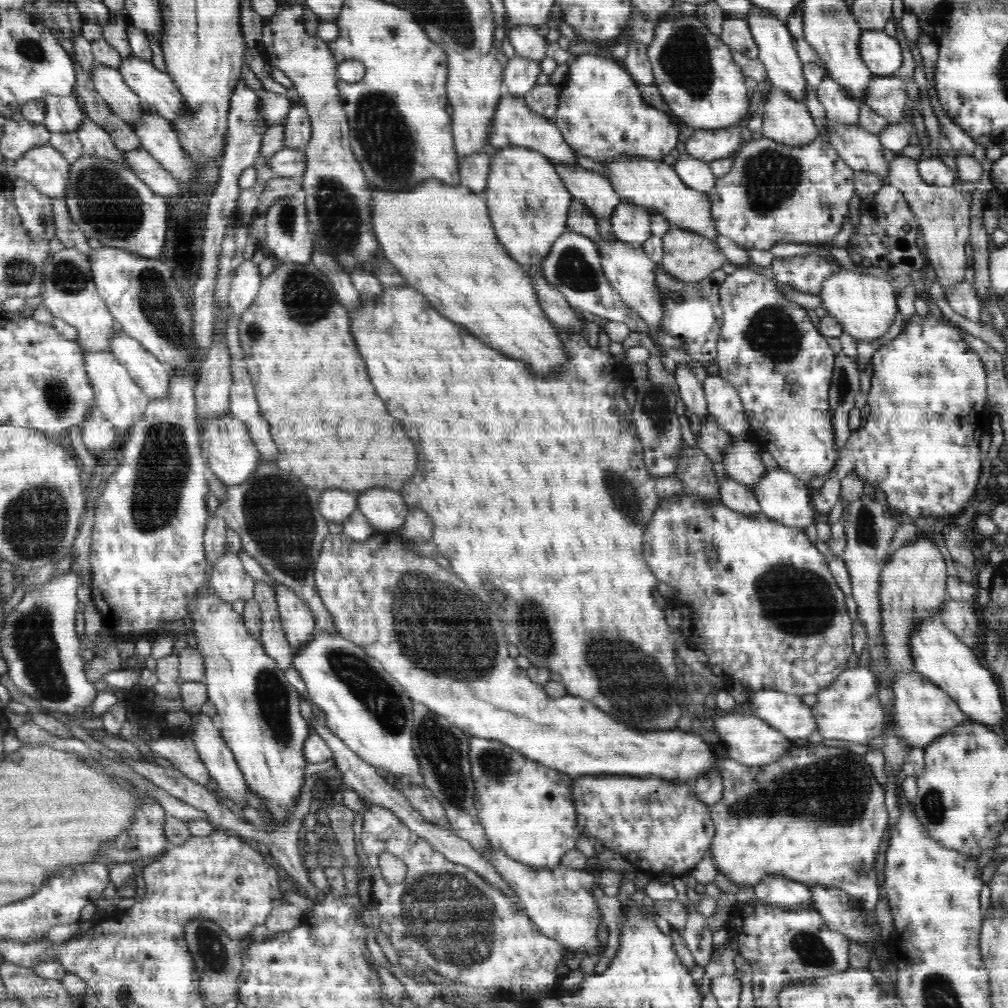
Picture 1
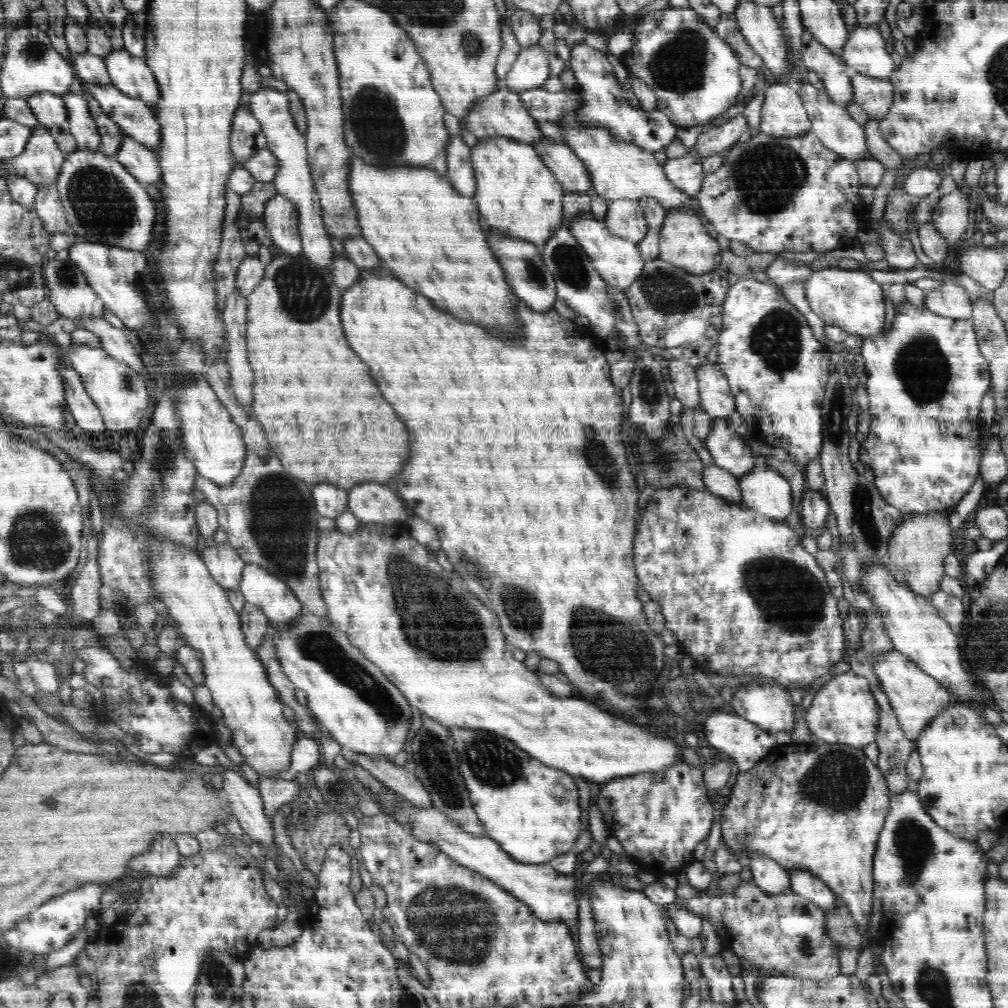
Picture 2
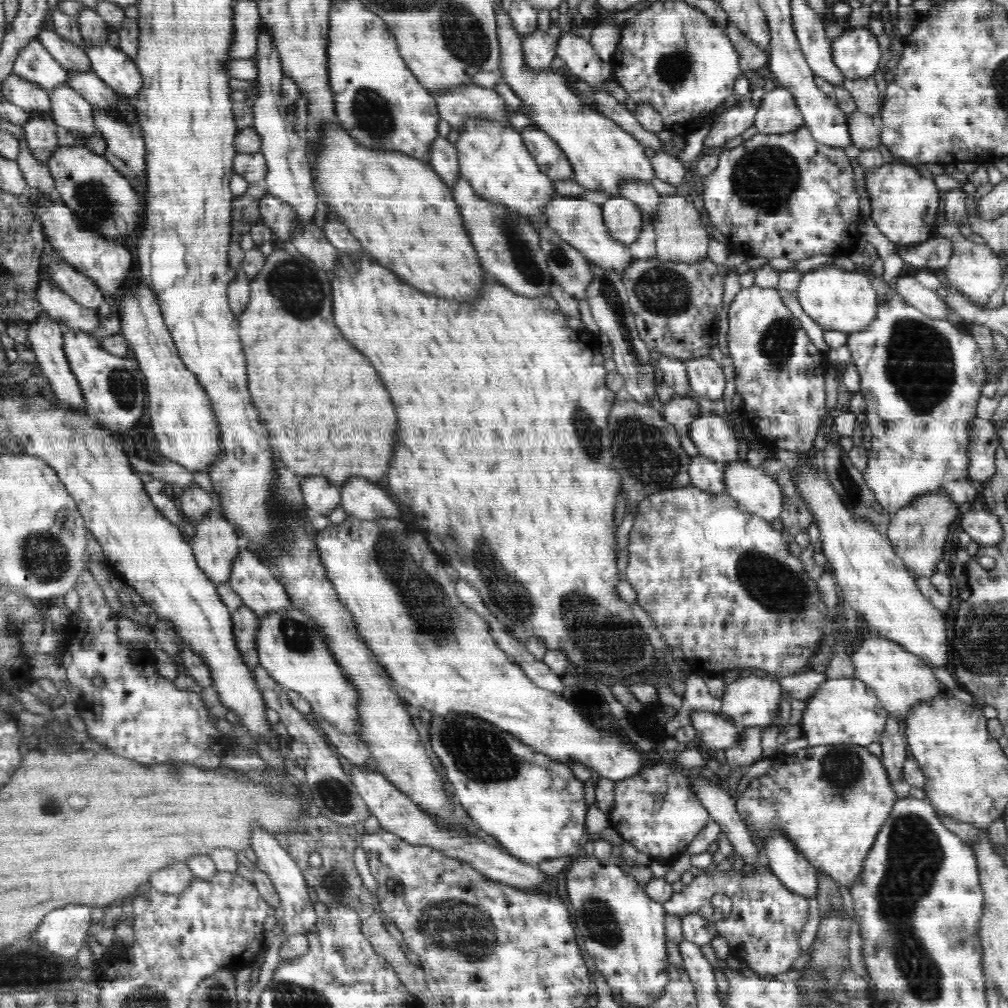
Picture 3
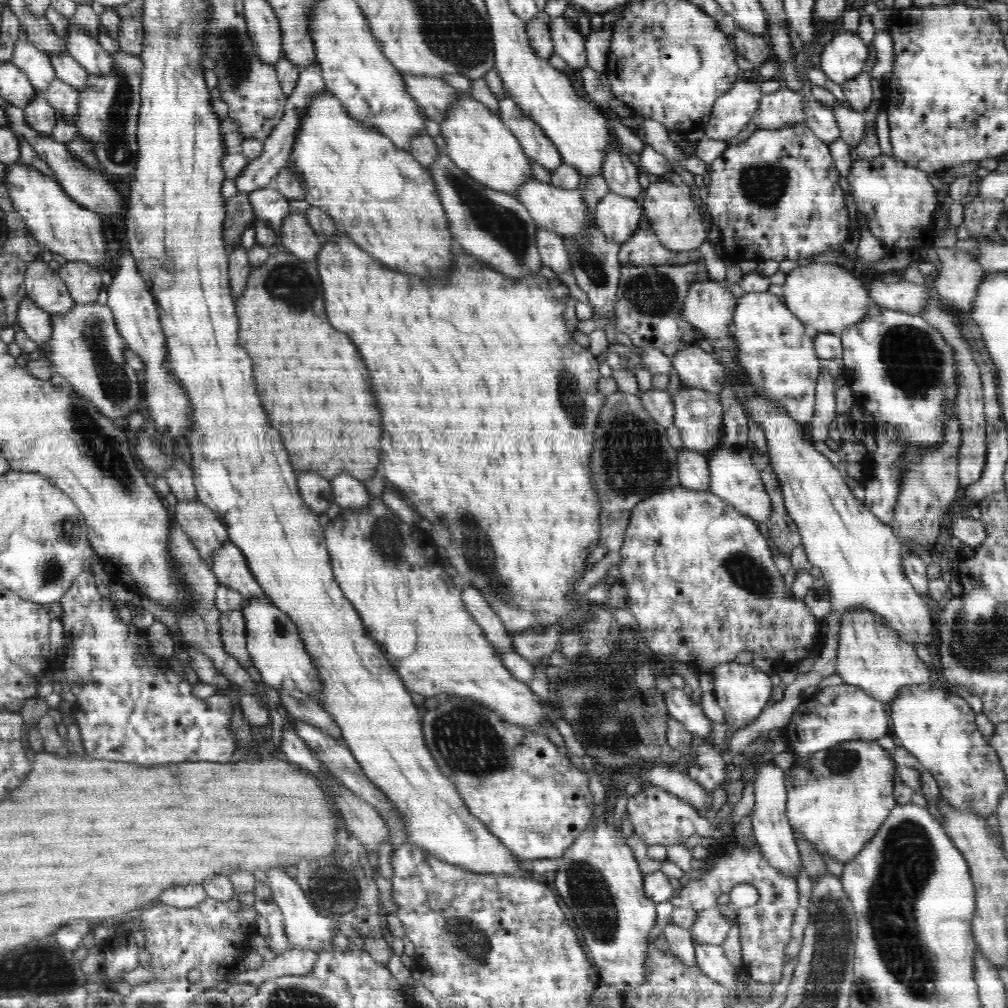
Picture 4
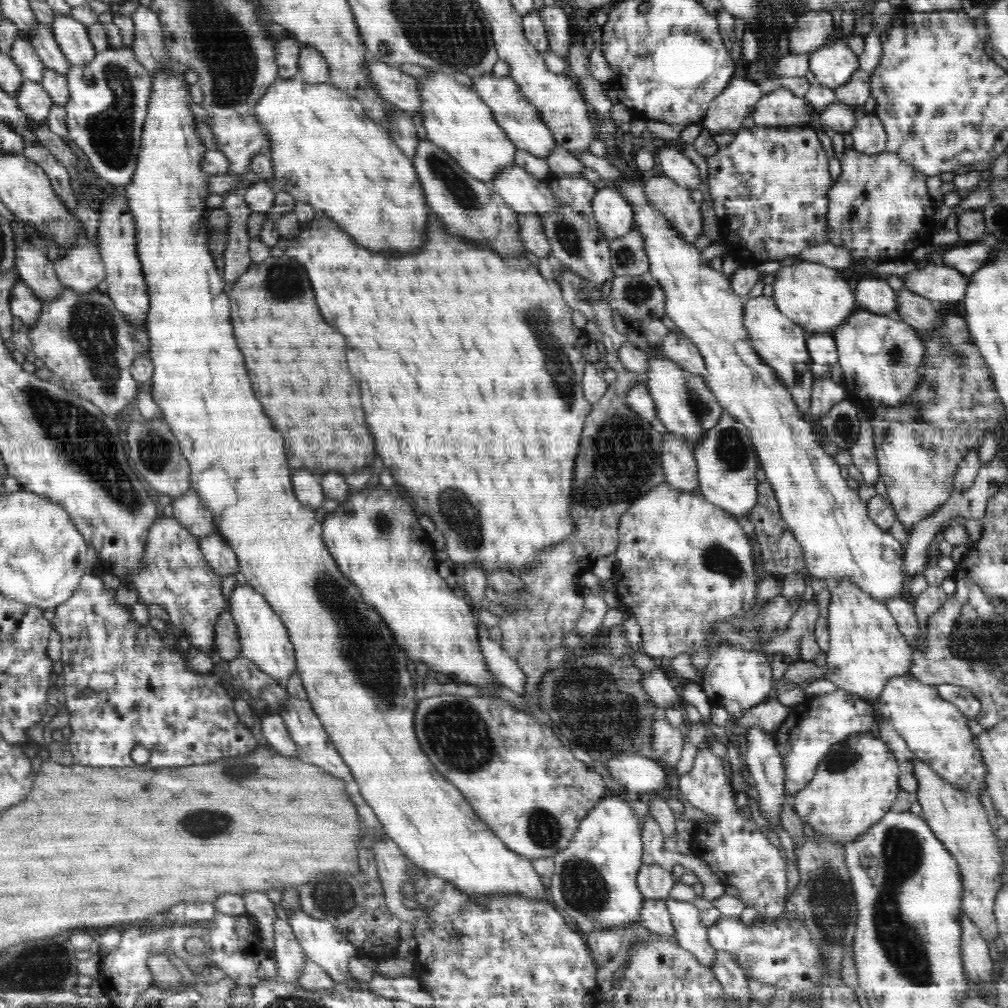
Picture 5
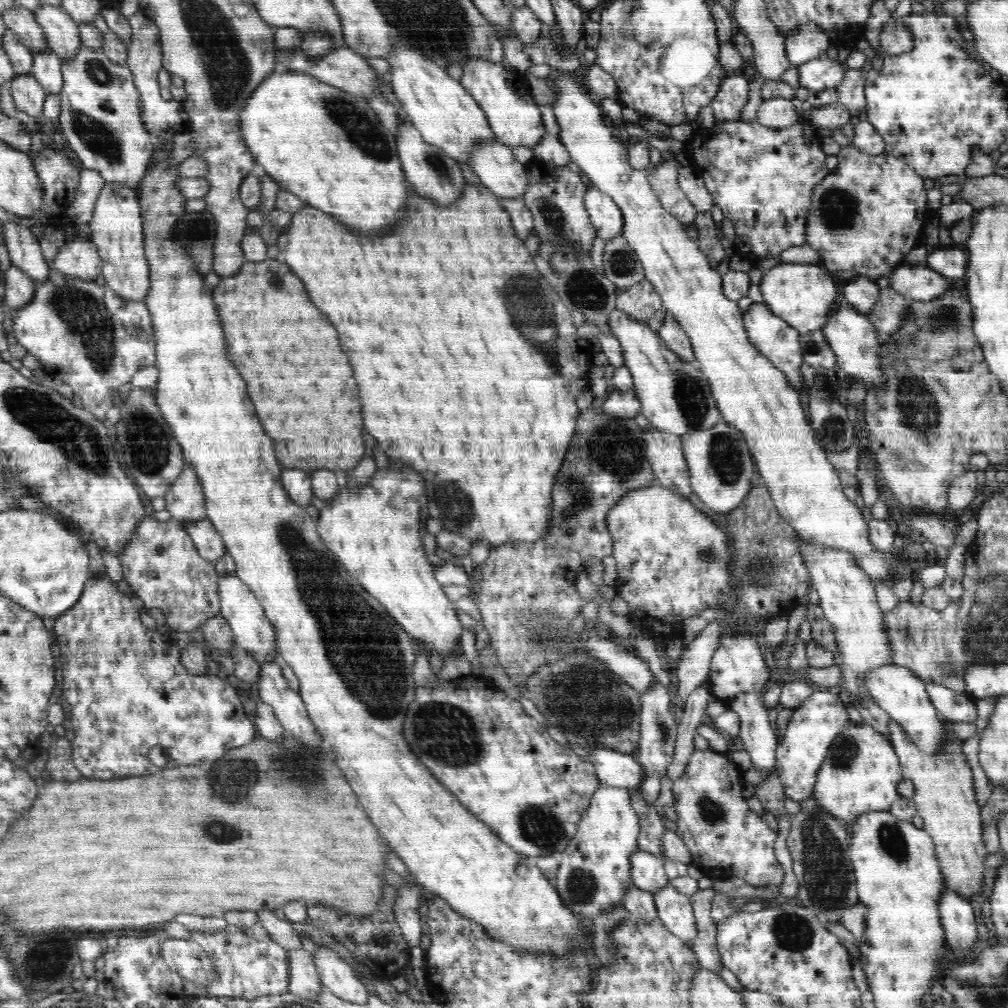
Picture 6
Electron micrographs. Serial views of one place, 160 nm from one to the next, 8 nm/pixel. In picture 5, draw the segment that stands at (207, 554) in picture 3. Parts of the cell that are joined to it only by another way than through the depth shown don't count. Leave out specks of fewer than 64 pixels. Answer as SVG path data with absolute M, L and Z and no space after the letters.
M190 487L171 501L173 517L196 538L217 532L214 514L199 498L200 495Z

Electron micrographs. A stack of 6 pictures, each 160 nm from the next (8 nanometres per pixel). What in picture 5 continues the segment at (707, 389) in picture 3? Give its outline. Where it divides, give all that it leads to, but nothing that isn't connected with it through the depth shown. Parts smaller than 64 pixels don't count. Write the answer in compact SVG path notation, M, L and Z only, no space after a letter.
M670 332L662 343L660 350L672 362L692 374L706 374L703 356L699 353L698 347L685 337L682 333Z

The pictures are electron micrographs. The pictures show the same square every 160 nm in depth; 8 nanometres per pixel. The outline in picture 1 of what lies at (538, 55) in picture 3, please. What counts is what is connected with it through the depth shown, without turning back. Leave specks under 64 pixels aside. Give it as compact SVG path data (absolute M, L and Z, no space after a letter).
M516 55L508 59L503 69L503 84L506 92L522 97L529 90L532 90L538 82L538 76L542 74L540 61Z

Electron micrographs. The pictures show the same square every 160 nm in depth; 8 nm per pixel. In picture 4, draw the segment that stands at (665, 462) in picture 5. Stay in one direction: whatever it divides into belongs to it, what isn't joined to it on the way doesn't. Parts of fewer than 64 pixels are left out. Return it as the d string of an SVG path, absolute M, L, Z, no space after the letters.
M677 449L679 486L690 490L708 491L710 467L706 455L690 449Z

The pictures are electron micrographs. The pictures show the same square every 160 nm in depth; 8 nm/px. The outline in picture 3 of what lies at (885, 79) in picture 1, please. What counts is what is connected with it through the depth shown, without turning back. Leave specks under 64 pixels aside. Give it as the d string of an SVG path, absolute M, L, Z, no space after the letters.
M874 76L856 80L846 78L843 87L852 95L858 111L874 118L877 117L880 112L880 93Z

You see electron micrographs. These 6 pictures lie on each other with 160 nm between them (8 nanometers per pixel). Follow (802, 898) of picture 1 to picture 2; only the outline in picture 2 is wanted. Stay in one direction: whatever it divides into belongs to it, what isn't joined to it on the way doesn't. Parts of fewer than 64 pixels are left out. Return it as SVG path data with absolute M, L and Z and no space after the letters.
M760 853L749 854L750 870L753 872L753 881L764 891L764 893L780 894L790 889L787 869L776 863L772 858Z

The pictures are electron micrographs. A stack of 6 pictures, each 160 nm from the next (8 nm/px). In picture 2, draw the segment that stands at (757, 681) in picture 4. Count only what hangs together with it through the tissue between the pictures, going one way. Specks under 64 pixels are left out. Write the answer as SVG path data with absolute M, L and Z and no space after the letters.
M741 685L736 688L730 706L735 714L772 734L794 729L794 704L780 685Z

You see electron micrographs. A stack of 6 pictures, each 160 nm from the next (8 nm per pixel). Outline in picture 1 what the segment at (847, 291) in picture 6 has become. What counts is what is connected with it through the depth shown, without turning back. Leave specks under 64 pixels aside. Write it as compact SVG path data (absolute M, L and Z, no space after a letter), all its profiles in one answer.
M964 280L949 286L944 293L946 302L950 304L950 308L956 314L969 318L970 321L978 322L980 320L980 314L982 314L981 300L976 296L972 284Z

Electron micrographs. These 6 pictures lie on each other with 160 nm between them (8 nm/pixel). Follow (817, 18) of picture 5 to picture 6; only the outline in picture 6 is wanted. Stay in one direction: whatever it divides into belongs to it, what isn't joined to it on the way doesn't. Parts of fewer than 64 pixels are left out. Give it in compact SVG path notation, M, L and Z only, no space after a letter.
M813 22L800 25L796 34L785 37L787 59L793 66L824 55L830 44L832 42L828 35L824 34Z

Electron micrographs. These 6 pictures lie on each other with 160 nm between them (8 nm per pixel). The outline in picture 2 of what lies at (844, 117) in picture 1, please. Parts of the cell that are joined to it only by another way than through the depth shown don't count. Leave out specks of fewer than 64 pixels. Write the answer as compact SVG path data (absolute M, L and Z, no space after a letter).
M806 28L803 30L801 41L801 53L805 66L818 74L830 99L845 108L854 101L848 67Z

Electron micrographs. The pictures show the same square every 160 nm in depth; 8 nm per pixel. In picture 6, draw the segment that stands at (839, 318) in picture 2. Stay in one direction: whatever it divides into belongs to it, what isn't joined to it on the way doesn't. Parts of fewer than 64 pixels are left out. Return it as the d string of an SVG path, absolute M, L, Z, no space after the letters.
M780 263L762 275L759 283L763 302L772 311L794 328L800 335L824 328L833 310L838 306L838 286L835 276L823 266L810 263Z

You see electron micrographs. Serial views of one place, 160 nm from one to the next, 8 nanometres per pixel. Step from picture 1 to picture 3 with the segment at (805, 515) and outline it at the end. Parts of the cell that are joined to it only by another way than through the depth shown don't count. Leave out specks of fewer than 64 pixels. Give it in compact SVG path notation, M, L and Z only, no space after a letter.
M742 458L729 465L724 468L725 494L745 506L748 512L757 514L769 522L778 518L783 507L782 489L772 477L766 475L763 466L754 468Z

